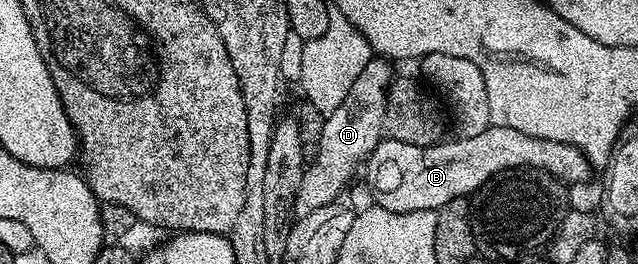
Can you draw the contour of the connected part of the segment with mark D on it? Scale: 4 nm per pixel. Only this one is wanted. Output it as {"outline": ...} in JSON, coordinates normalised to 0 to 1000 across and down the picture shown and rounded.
{"outline":[[[586,227],[567,265],[567,288],[555,311],[555,333],[530,417],[520,420],[508,455],[502,542],[494,557],[495,602],[481,617],[473,697],[467,712],[464,788],[466,830],[476,830],[508,777],[528,761],[558,659],[564,625],[572,625],[578,591],[603,519],[602,443],[608,405],[608,345],[618,307],[610,239]]]}

